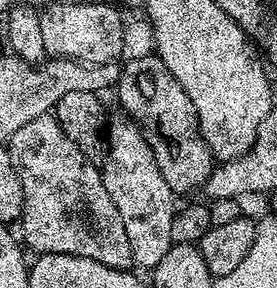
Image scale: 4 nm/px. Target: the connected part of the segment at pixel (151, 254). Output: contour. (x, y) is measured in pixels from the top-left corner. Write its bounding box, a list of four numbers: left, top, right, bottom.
[101,120,177,268]

